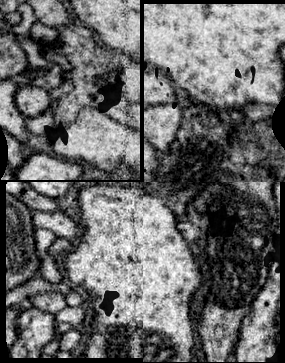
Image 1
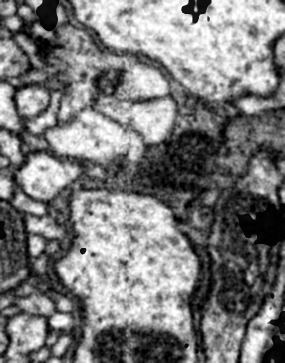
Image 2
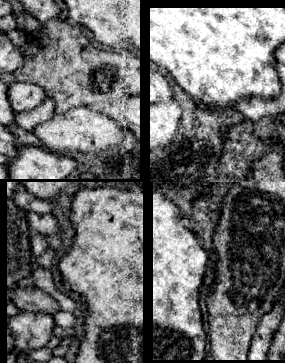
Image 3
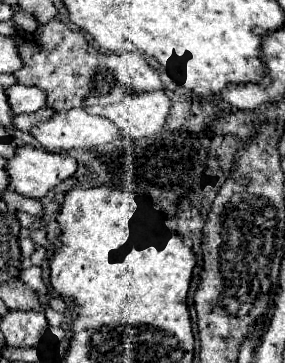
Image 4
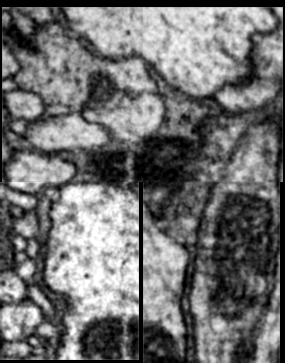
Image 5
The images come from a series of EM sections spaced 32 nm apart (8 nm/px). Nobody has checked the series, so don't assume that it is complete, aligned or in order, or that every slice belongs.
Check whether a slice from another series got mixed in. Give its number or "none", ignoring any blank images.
none

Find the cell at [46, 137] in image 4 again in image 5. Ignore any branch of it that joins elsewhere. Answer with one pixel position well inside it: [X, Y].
[52, 134]

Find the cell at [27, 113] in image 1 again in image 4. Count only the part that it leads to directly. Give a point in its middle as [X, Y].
[22, 100]

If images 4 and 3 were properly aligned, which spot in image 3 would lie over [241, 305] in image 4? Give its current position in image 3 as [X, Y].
[251, 302]

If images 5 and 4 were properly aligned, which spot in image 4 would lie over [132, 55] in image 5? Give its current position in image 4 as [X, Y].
[131, 49]

